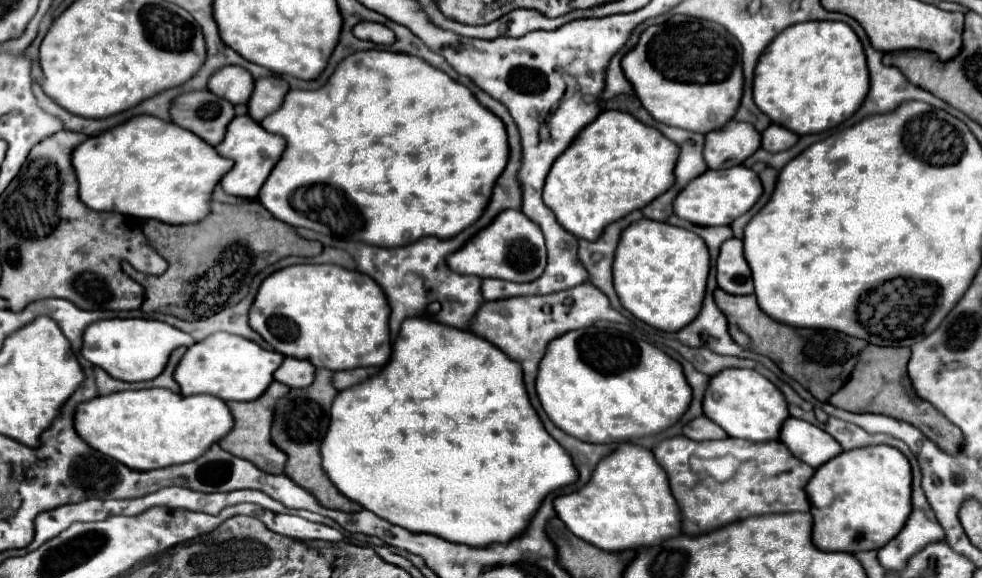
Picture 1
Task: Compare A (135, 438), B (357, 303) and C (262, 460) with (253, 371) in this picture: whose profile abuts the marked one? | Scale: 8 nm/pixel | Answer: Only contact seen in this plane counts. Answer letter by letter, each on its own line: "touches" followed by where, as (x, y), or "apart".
A: touches (203, 393)
B: touches (278, 352)
C: touches (254, 398)

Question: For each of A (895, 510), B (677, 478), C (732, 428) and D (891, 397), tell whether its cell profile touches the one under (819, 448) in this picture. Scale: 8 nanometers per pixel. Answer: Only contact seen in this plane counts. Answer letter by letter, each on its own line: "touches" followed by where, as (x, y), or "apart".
A: touches (829, 460)
B: touches (796, 456)
C: touches (781, 427)
D: apart

